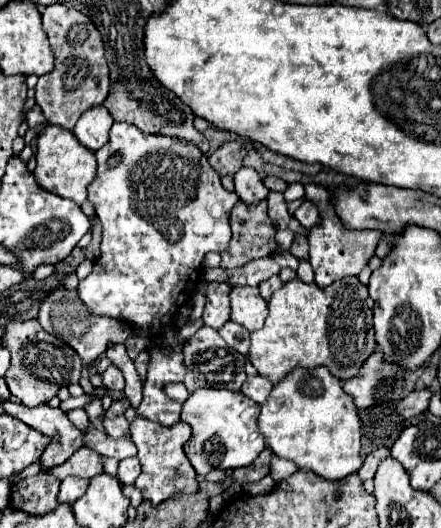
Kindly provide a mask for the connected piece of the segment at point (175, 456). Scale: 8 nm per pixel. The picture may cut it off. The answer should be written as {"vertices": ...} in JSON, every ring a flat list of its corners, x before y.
{"vertices":[[135,416,135,420,131,422,131,440,139,450,137,456,139,456,141,468,143,468,135,486,141,490,143,498,149,500,151,504,159,504,177,492,191,494,197,490,199,484,195,480,195,470,191,468,191,464,183,452,183,444,189,436,191,436,191,428,183,420,179,420,171,428,157,424,157,422,151,422,143,416]]}

